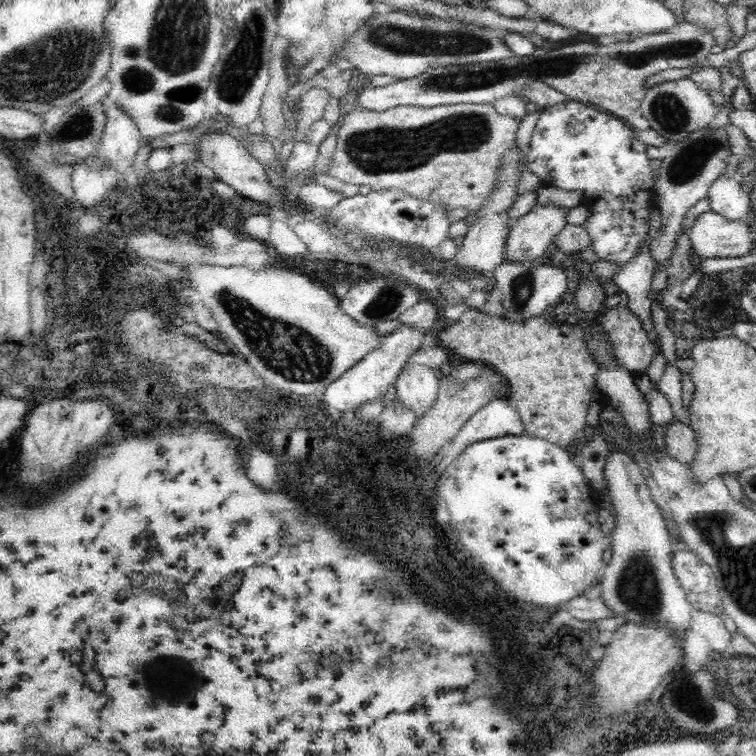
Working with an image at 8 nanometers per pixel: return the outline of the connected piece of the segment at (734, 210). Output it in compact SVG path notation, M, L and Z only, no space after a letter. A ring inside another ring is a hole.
M726 176L718 177L709 188L710 210L728 220L745 220L750 210L750 197L740 189L738 181Z

